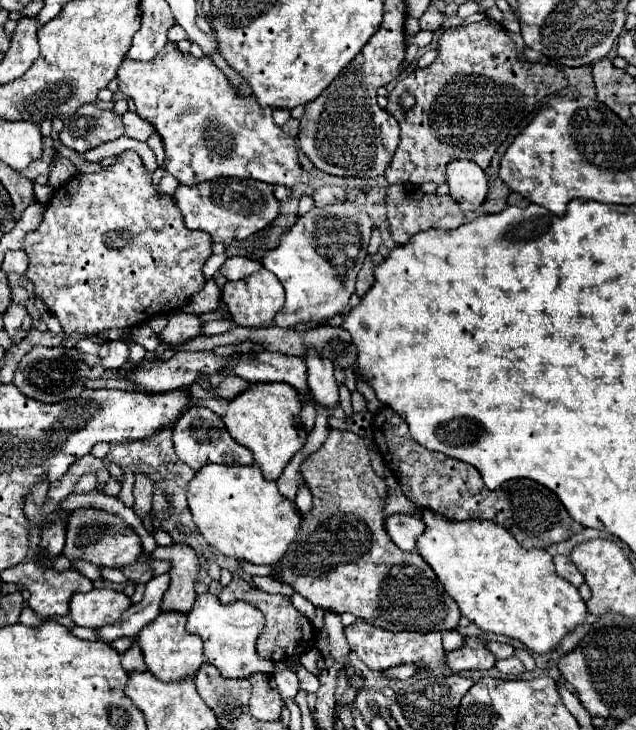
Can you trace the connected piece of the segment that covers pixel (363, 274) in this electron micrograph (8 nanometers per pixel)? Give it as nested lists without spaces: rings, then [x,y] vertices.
[[[364,260],[362,270],[358,272],[358,280],[356,280],[356,294],[358,296],[364,296],[368,292],[368,288],[372,286],[372,282],[374,282],[374,268],[376,268],[376,264],[372,260]]]

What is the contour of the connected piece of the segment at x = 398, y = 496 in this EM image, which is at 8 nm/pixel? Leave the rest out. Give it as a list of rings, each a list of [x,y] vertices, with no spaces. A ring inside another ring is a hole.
[[[394,488],[394,494],[388,494],[386,506],[382,508],[386,516],[392,516],[392,514],[398,514],[398,512],[404,512],[404,514],[418,514],[420,508],[416,504],[412,504],[408,498],[402,496],[402,490],[400,488]]]

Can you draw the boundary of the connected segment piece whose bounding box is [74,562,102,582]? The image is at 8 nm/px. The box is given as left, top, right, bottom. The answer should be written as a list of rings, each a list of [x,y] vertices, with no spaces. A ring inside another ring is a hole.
[[[74,562],[76,566],[78,566],[78,570],[86,576],[86,578],[90,578],[92,582],[96,582],[96,580],[102,580],[102,572],[100,572],[100,568],[96,568],[96,566],[88,566],[86,562]]]

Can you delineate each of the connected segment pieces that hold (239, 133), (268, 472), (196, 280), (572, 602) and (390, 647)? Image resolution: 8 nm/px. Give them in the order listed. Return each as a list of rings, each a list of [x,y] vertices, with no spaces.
[[[168,42],[148,62],[124,58],[116,78],[118,90],[134,100],[136,114],[150,122],[160,134],[166,152],[166,170],[178,178],[178,182],[194,186],[196,182],[204,182],[208,178],[236,176],[254,178],[266,184],[282,184],[286,188],[294,188],[298,184],[302,168],[296,154],[296,140],[274,124],[272,110],[256,106],[256,100],[250,96],[240,98],[210,58],[182,54],[174,42]]]
[[[256,382],[232,398],[222,416],[230,436],[254,452],[254,460],[262,468],[266,480],[278,480],[284,466],[306,444],[306,430],[296,424],[302,406],[298,392],[292,386],[280,382]]]
[[[122,152],[120,156],[116,156],[116,162],[108,168],[104,168],[102,172],[94,172],[94,174],[76,174],[74,180],[68,180],[66,184],[62,184],[50,204],[44,210],[44,220],[40,222],[40,226],[26,234],[24,238],[24,252],[30,258],[28,264],[28,278],[34,282],[34,292],[44,300],[44,302],[52,302],[52,314],[60,320],[62,330],[64,332],[84,332],[84,334],[98,334],[104,330],[116,330],[116,328],[132,328],[142,324],[144,320],[156,316],[156,314],[168,314],[176,308],[180,308],[188,298],[192,298],[196,292],[200,292],[206,284],[204,276],[202,276],[202,266],[206,262],[206,258],[212,254],[210,250],[210,236],[206,232],[198,232],[198,230],[188,230],[180,218],[180,210],[176,210],[176,204],[172,202],[170,196],[158,196],[156,194],[156,186],[152,186],[152,176],[146,172],[140,156],[136,152]]]
[[[424,508],[424,510],[420,512],[420,518],[422,518],[426,530],[418,536],[416,550],[418,550],[420,556],[426,560],[426,564],[436,572],[436,576],[438,576],[438,580],[442,582],[444,590],[456,600],[456,604],[460,606],[462,616],[466,616],[470,622],[474,622],[480,630],[484,630],[484,632],[494,632],[494,634],[502,634],[502,636],[508,636],[508,638],[516,638],[516,640],[520,640],[522,644],[526,644],[532,652],[536,652],[536,654],[548,654],[550,650],[554,650],[554,648],[560,644],[560,640],[570,632],[570,628],[576,628],[578,624],[582,624],[582,622],[586,620],[588,608],[586,608],[584,600],[580,598],[578,588],[572,586],[570,582],[564,582],[564,580],[556,574],[554,564],[552,564],[552,556],[550,556],[546,550],[540,550],[540,548],[524,550],[524,548],[516,542],[516,538],[512,538],[512,534],[510,534],[506,528],[502,528],[500,524],[490,522],[490,520],[462,520],[462,522],[460,522],[460,520],[452,520],[452,518],[444,516],[444,514],[438,514],[438,512],[430,510],[430,508]]]
[[[358,620],[354,626],[344,628],[346,640],[350,644],[350,650],[358,654],[358,658],[372,670],[388,670],[390,666],[396,664],[408,664],[408,662],[426,662],[428,668],[436,668],[444,662],[446,652],[442,648],[442,634],[440,632],[428,632],[428,634],[418,634],[418,632],[390,632],[382,628],[374,628],[372,624]]]

